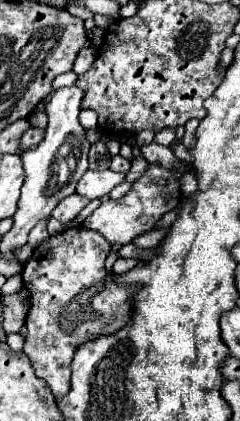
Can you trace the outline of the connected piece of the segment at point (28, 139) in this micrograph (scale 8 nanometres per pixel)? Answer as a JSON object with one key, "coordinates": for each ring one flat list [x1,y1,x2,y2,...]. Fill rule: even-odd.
{"coordinates":[[28,128,28,130,22,134,22,138,20,138,18,156,22,156,22,152,26,152,28,148,36,146,42,138,44,138,44,130,40,130,40,128]]}

